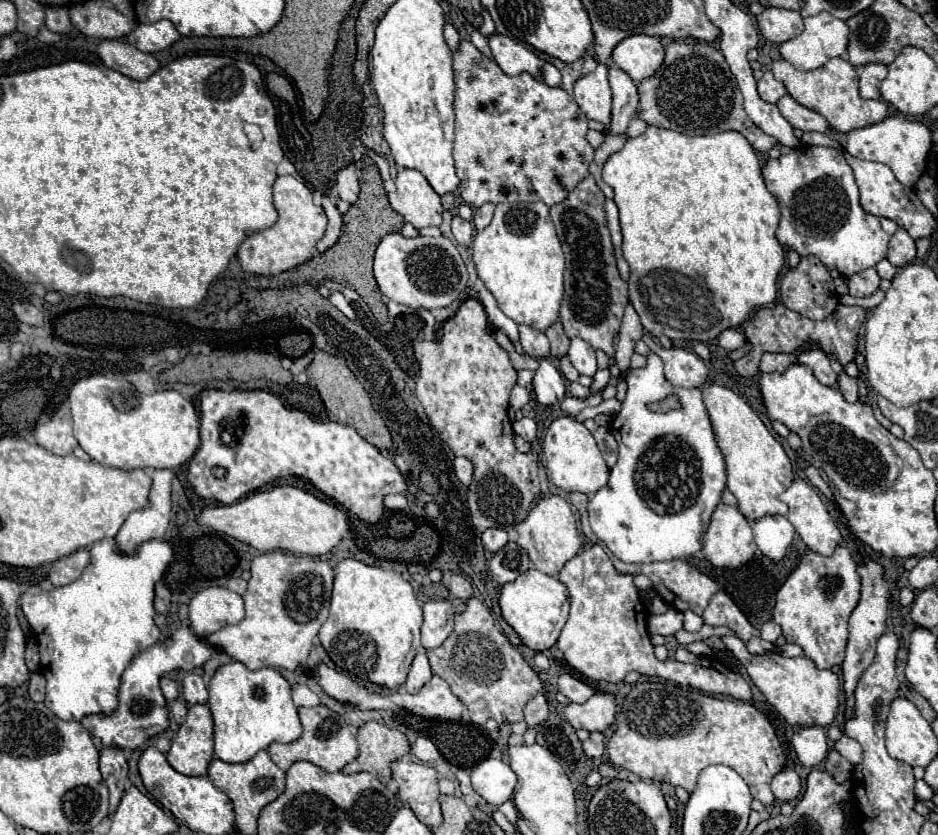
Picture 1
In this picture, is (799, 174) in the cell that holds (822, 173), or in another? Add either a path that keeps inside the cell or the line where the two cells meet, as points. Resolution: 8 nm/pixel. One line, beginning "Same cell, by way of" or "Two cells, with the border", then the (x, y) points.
Same cell, by way of (801, 168)

